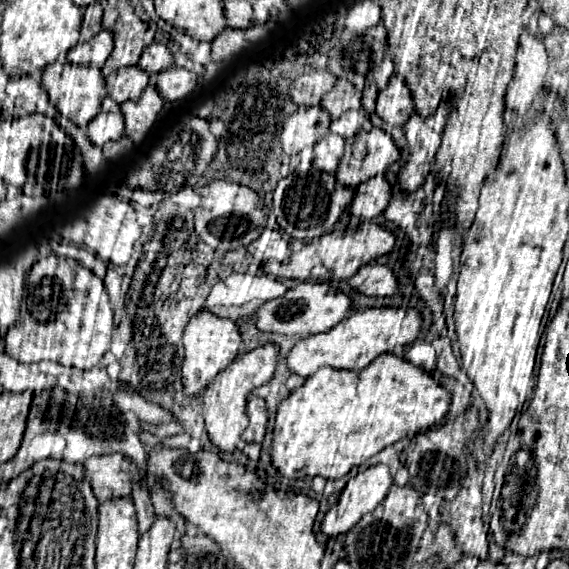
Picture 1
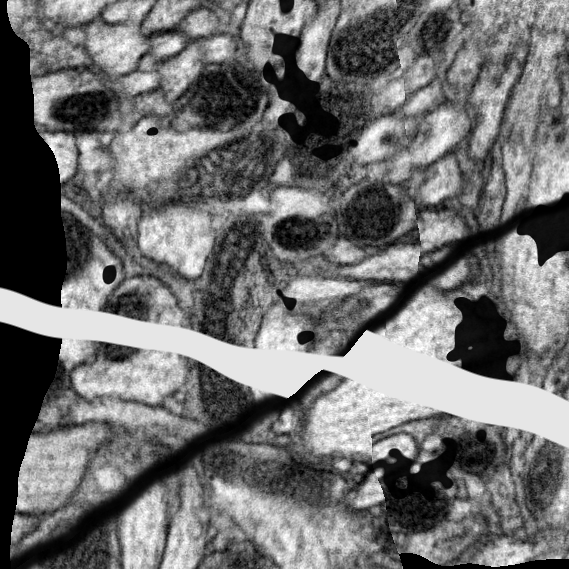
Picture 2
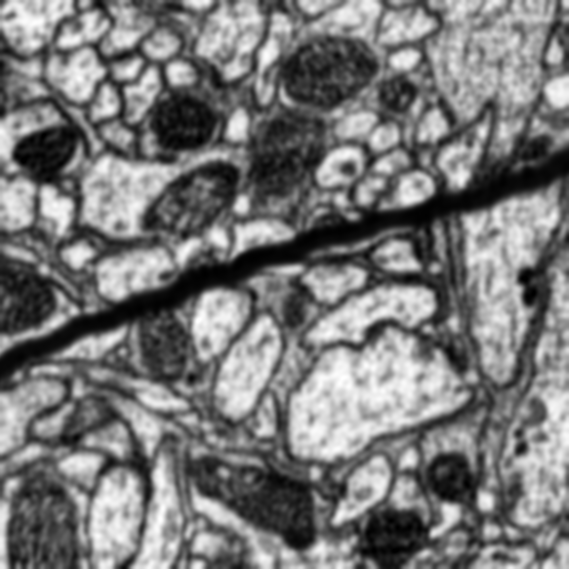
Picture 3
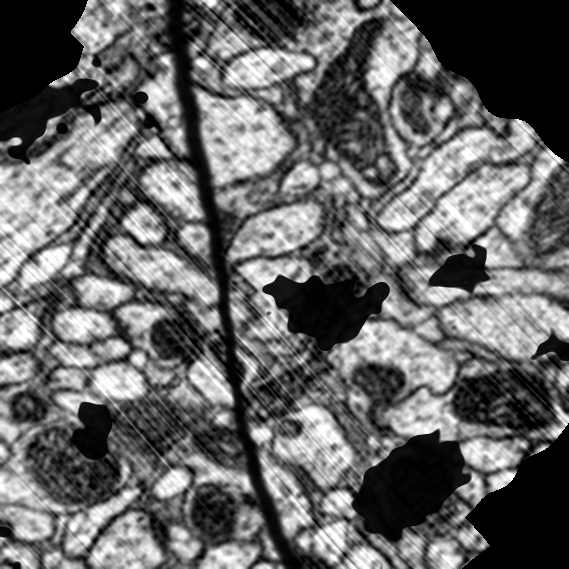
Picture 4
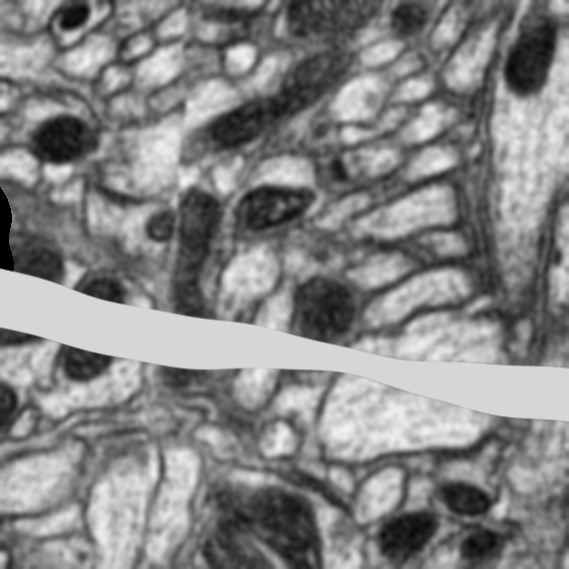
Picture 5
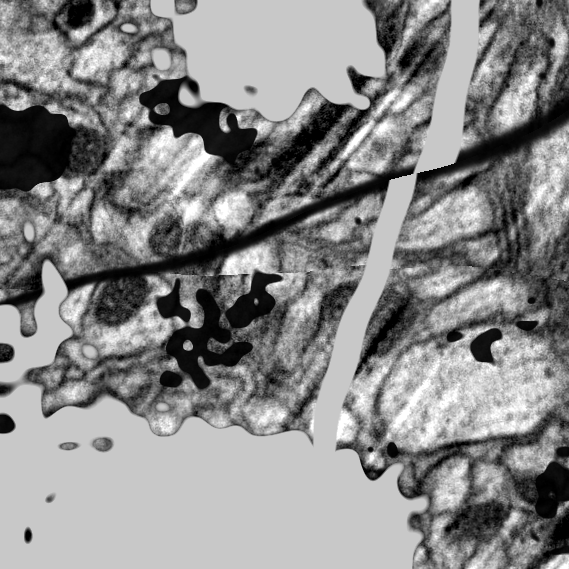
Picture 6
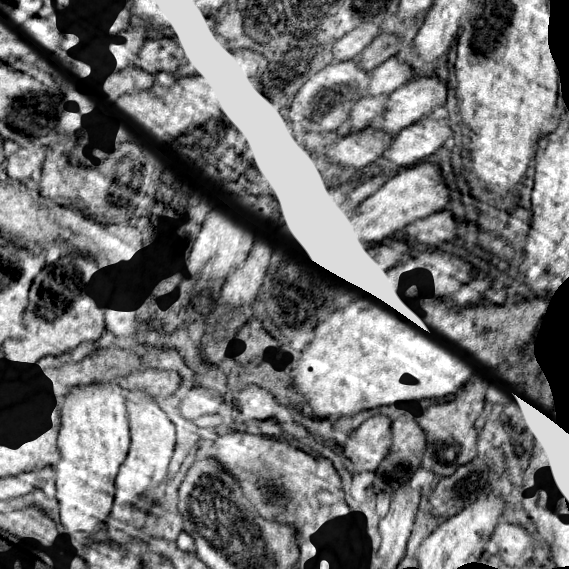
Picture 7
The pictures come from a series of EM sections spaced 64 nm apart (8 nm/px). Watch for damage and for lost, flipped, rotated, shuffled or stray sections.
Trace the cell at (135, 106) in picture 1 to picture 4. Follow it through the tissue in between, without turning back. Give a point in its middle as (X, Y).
(218, 559)

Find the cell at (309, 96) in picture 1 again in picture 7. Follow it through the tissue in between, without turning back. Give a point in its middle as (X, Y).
(351, 46)

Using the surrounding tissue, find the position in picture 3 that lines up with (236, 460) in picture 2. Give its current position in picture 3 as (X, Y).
(212, 469)

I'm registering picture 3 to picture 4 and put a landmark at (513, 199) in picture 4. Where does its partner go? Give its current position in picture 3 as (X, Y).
(91, 528)

